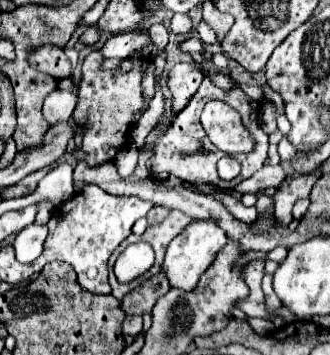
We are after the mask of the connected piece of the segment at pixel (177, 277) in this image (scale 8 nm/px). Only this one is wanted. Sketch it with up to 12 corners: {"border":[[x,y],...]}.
{"border":[[214,220],[190,222],[168,246],[170,286],[192,290],[226,232]]}

